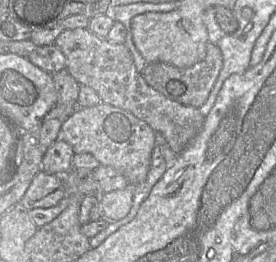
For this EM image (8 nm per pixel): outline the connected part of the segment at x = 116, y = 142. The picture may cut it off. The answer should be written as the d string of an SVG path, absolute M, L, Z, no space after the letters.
M103 102L94 107L78 107L63 123L60 138L70 144L75 154L89 153L101 165L121 172L132 188L147 177L156 145L155 131L146 122L126 110Z

